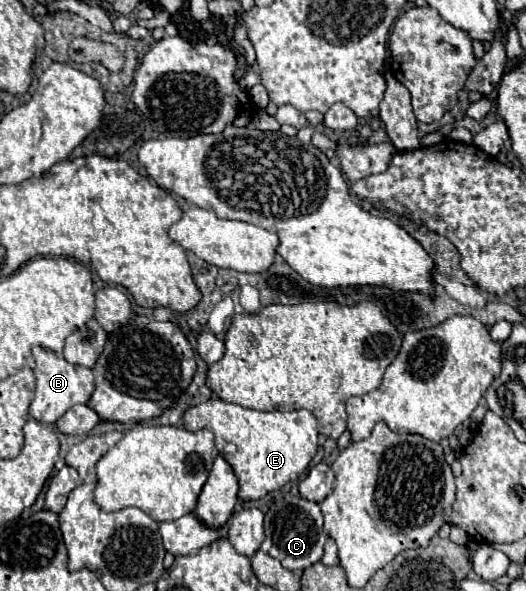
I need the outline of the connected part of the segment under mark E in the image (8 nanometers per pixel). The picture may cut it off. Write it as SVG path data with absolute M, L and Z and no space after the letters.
M211 397L201 405L189 407L183 415L183 425L187 431L211 429L215 433L215 447L237 475L239 499L243 501L261 499L297 479L317 453L317 419L307 409L265 413Z

